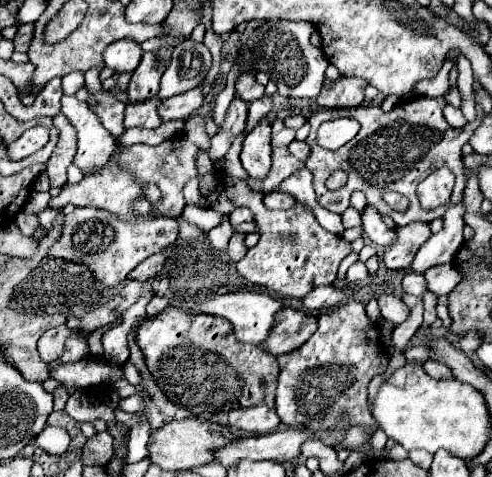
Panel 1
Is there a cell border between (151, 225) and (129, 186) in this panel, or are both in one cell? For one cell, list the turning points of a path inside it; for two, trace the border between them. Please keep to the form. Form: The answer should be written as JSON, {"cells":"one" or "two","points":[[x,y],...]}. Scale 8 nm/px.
{"cells":"two","points":[[96,208],[114,213],[114,216],[122,220],[132,221],[136,217],[133,205],[136,204],[136,200],[140,196],[145,196]]}

